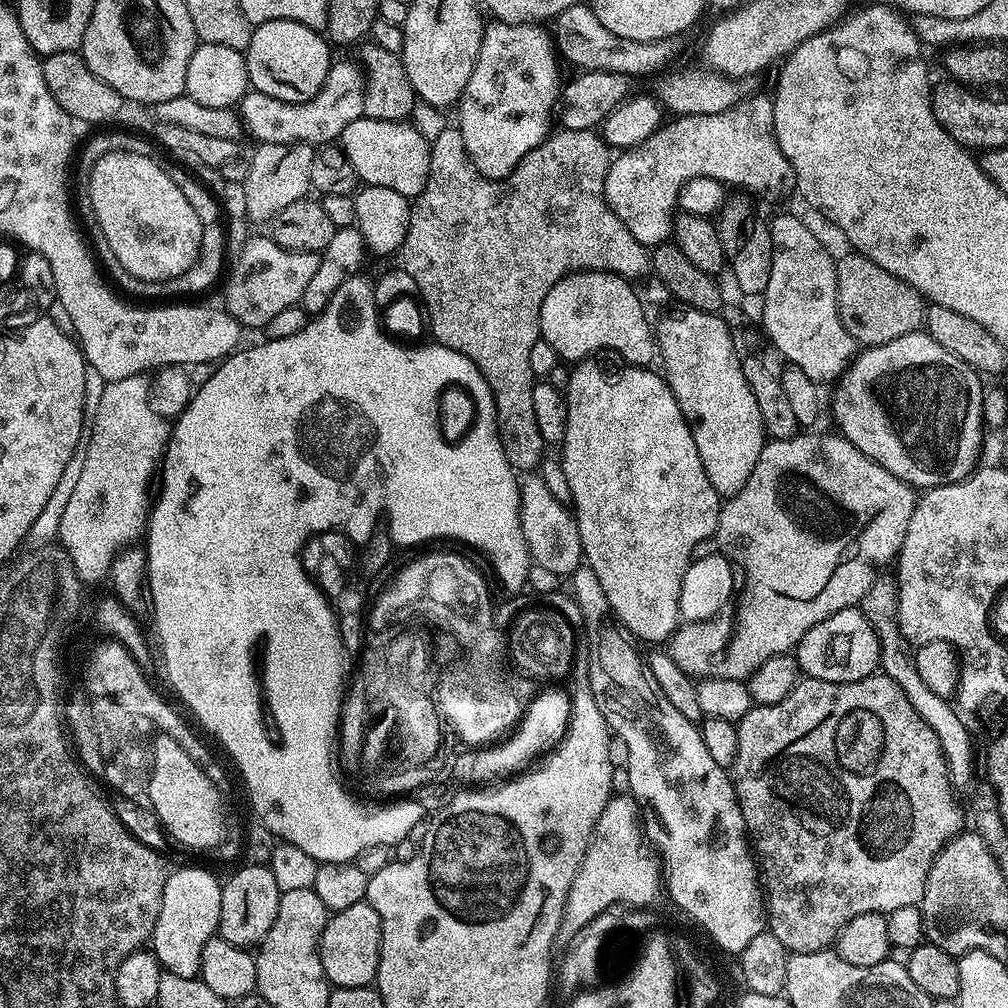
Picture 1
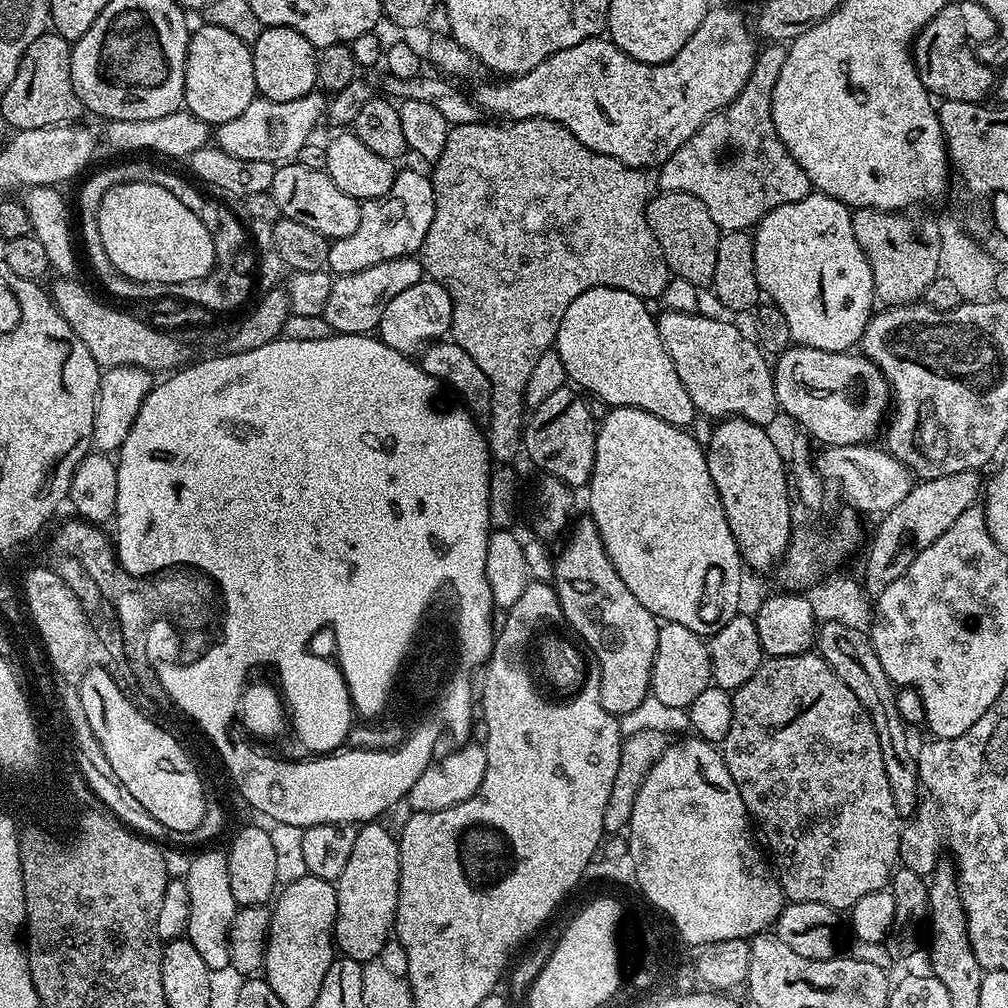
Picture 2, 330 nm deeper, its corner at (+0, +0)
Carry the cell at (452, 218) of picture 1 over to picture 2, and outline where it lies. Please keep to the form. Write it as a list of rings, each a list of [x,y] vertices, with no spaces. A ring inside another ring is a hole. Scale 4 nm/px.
[[[534,118],[533,120],[514,120],[507,126],[498,128],[494,124],[477,122],[472,125],[449,127],[446,138],[446,150],[434,162],[436,168],[430,172],[432,189],[434,190],[434,222],[430,222],[430,230],[426,230],[426,238],[422,242],[418,259],[424,266],[425,273],[431,279],[443,284],[452,299],[452,327],[450,336],[458,346],[470,354],[479,369],[486,374],[490,382],[492,397],[490,398],[490,413],[486,416],[486,439],[488,455],[497,465],[508,466],[513,463],[516,455],[521,455],[526,423],[526,405],[524,391],[538,358],[555,345],[558,326],[562,322],[562,314],[566,314],[566,306],[591,288],[621,288],[630,294],[640,297],[645,302],[663,297],[670,279],[668,263],[662,254],[662,246],[658,246],[658,238],[650,230],[646,222],[646,206],[650,199],[648,180],[639,168],[631,168],[618,158],[599,156],[594,150],[582,146],[566,126],[553,120]]]

